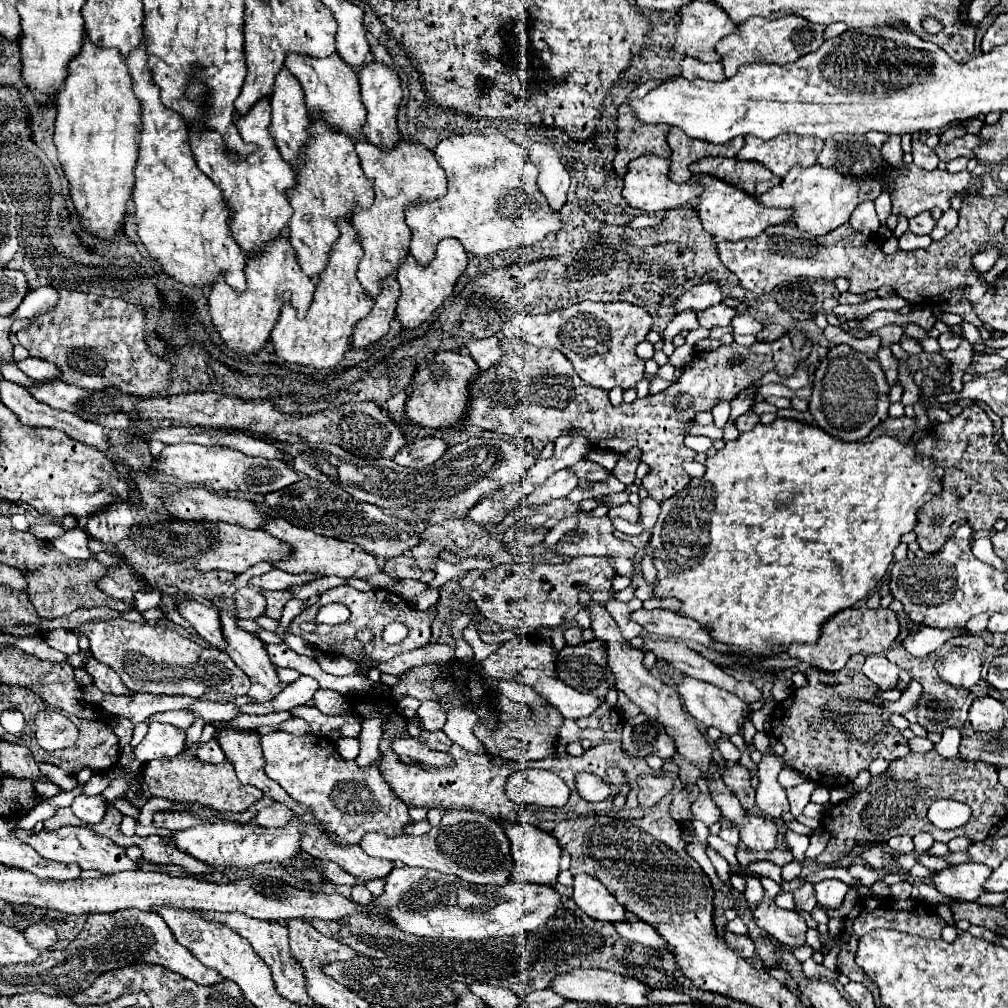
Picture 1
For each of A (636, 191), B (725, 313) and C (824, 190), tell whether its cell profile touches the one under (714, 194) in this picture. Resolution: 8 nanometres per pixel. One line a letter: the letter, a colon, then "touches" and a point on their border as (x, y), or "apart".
A: touches (702, 191)
B: apart
C: touches (777, 207)

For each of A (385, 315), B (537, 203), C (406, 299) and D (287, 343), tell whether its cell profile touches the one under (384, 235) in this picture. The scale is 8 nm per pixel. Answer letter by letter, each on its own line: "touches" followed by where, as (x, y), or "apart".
A: touches (381, 282)
B: touches (425, 200)
C: touches (399, 262)
D: touches (359, 260)

